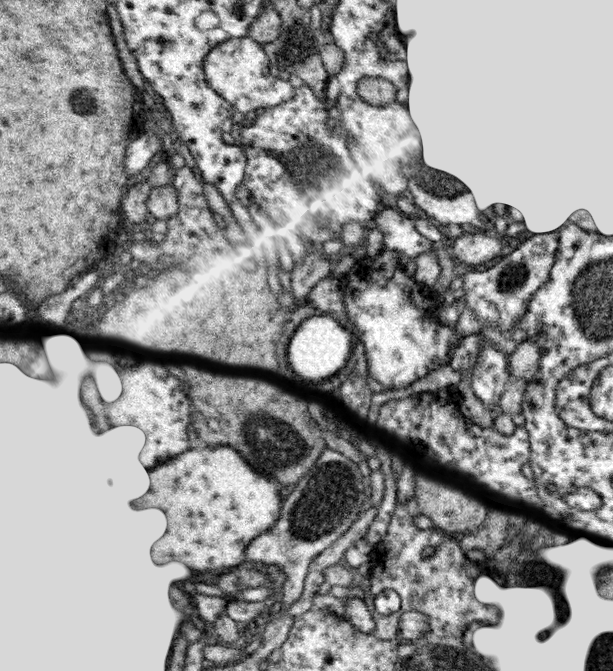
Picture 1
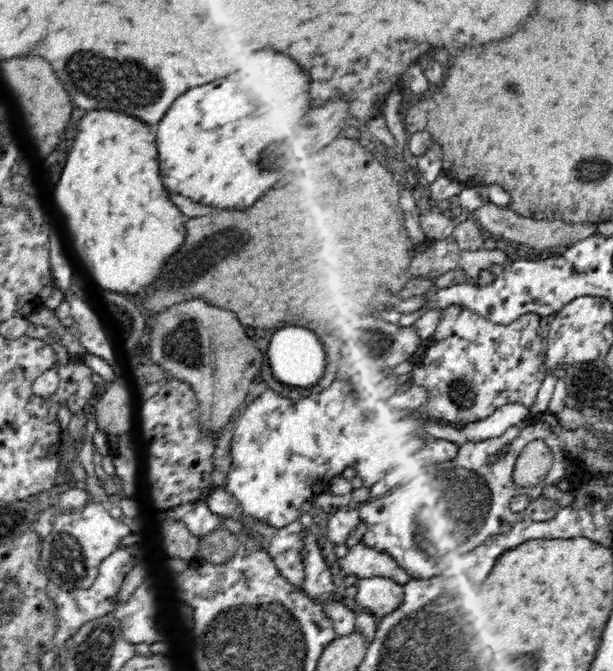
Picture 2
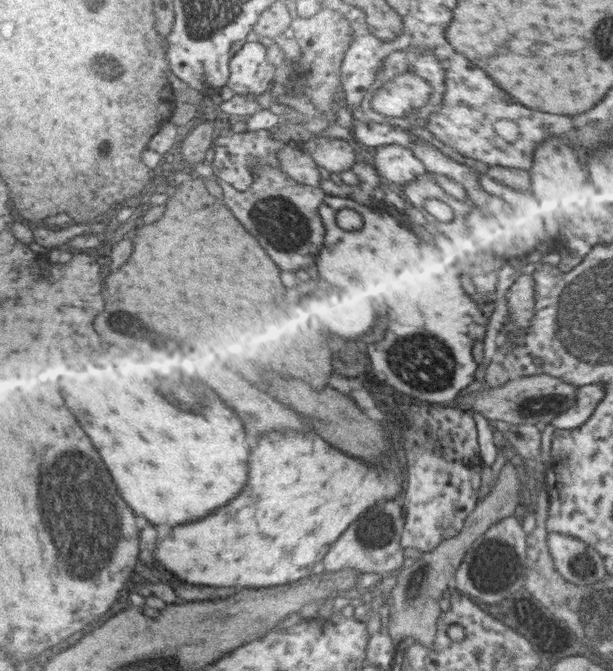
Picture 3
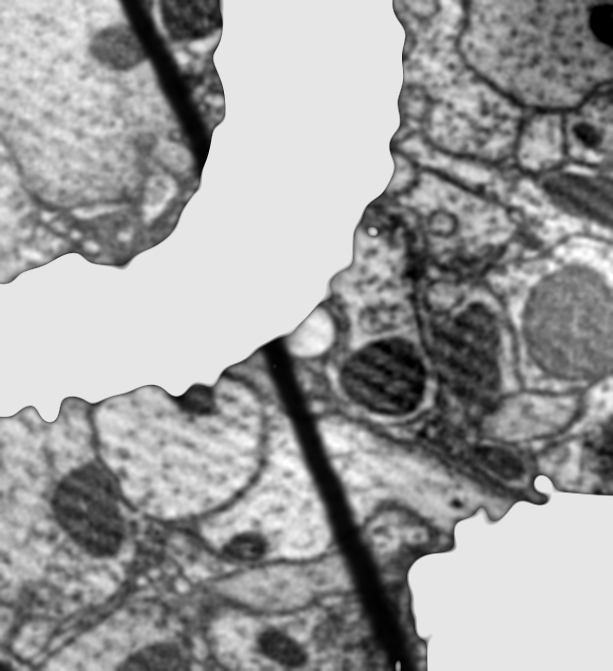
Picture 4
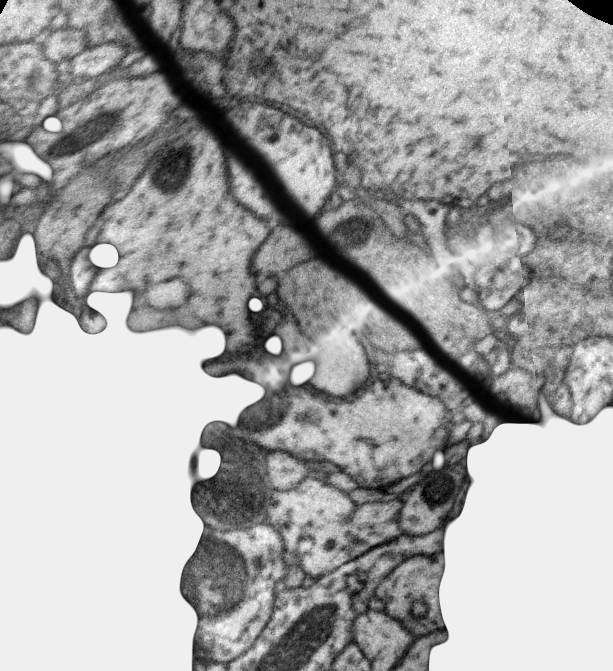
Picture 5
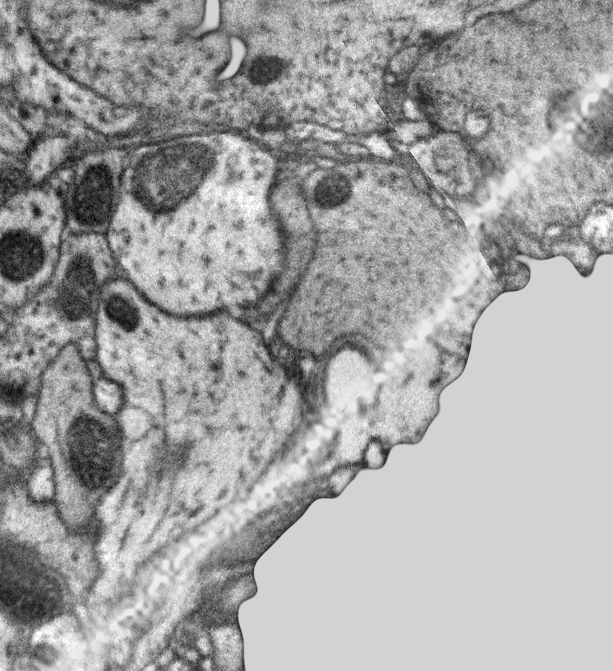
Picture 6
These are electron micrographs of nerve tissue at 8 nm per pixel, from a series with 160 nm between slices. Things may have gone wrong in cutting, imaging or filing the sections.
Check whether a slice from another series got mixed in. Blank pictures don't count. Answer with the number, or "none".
none

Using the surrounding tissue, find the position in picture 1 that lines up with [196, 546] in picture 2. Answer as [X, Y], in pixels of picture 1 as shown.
[509, 401]

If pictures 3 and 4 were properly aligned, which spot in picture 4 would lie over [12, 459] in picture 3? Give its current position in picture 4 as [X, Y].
[23, 479]

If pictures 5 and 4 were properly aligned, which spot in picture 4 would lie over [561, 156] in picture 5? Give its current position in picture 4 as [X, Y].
[23, 176]

